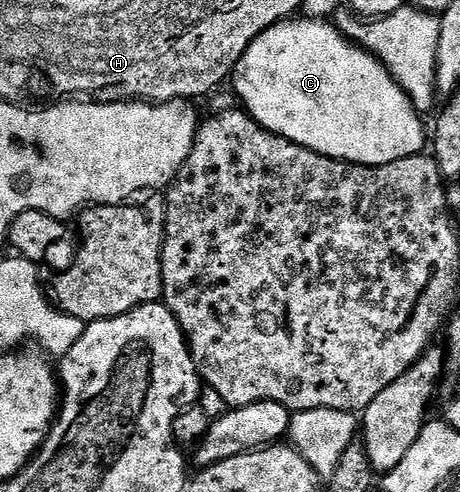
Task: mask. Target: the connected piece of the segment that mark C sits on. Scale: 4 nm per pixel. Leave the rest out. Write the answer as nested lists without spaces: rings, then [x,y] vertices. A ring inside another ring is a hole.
[[[292,17],[283,20],[281,23],[275,23],[269,29],[265,29],[249,45],[249,49],[245,49],[245,53],[241,58],[235,62],[229,83],[230,86],[235,86],[235,95],[243,102],[240,103],[242,110],[246,111],[260,127],[263,127],[266,131],[273,132],[275,135],[281,136],[283,139],[293,141],[313,153],[321,153],[330,159],[340,159],[343,163],[356,163],[362,167],[389,165],[393,161],[401,161],[405,157],[413,157],[414,155],[420,154],[426,148],[423,146],[426,143],[428,146],[429,143],[428,132],[427,135],[423,132],[424,116],[416,111],[415,106],[411,103],[411,99],[400,89],[399,83],[387,72],[383,63],[375,58],[370,51],[364,51],[358,43],[352,43],[340,28],[338,31],[331,24],[331,21],[310,17]]]

